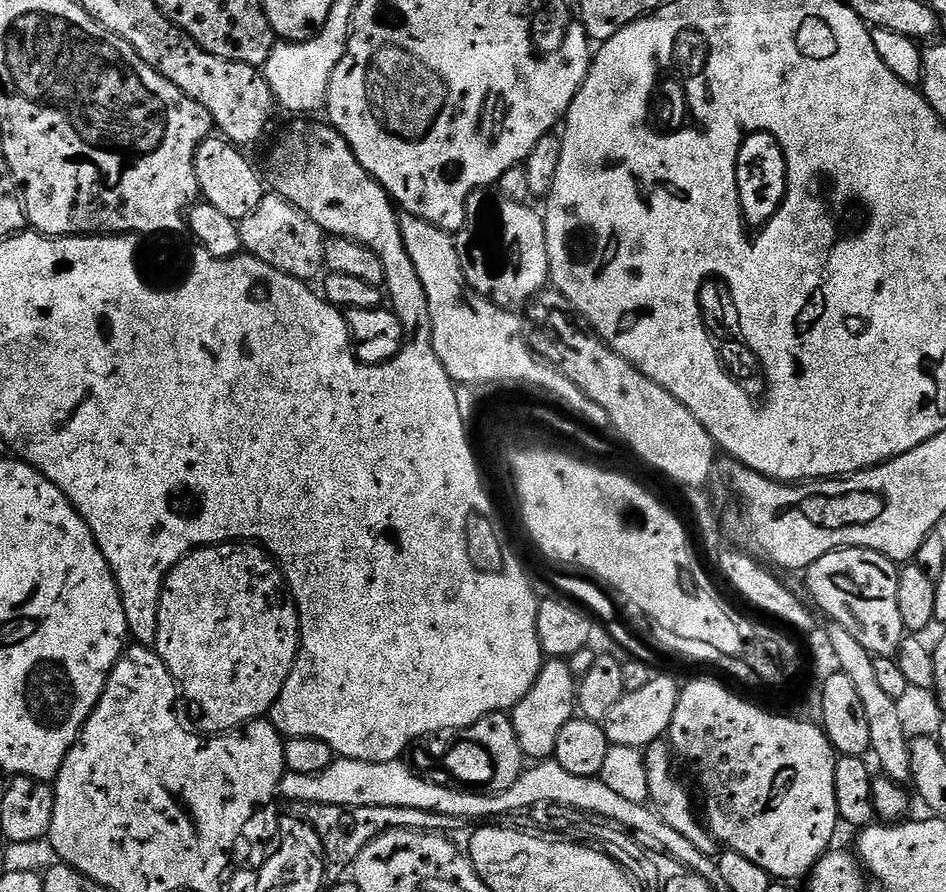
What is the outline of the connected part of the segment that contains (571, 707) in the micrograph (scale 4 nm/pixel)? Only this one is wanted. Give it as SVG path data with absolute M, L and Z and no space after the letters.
M545 659L526 698L522 698L522 702L518 702L510 712L514 734L518 734L518 746L529 761L543 762L555 753L562 726L566 726L566 722L570 722L577 715L577 691L578 678L570 670L567 660Z

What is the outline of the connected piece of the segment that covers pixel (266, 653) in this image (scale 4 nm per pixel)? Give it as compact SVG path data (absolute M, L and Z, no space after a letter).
M252 542L210 544L189 552L168 571L168 575L164 578L164 589L158 602L158 634L154 650L160 655L162 662L166 662L170 674L176 679L179 695L186 696L188 712L201 733L228 734L252 723L253 720L267 717L278 694L282 694L282 686L286 686L286 678L290 678L290 670L294 666L296 655L300 652L300 615L292 591L288 589L288 581L284 579L281 565L263 547Z

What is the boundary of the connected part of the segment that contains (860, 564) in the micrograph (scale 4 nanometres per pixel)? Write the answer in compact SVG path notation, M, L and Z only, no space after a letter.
M839 548L830 554L822 554L818 562L814 562L806 569L808 576L808 592L812 595L811 603L817 609L821 608L832 624L842 626L873 657L895 657L906 635L906 629L902 622L902 614L898 611L898 568L893 561L887 560L881 552L875 552L869 548Z

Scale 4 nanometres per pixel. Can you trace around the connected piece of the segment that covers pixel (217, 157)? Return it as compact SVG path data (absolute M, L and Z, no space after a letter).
M213 134L201 142L194 158L194 170L198 174L203 203L216 207L221 214L226 214L226 218L234 218L237 222L245 220L266 195L262 176L260 181L255 166L240 152L243 151L237 145L229 144L227 140Z

